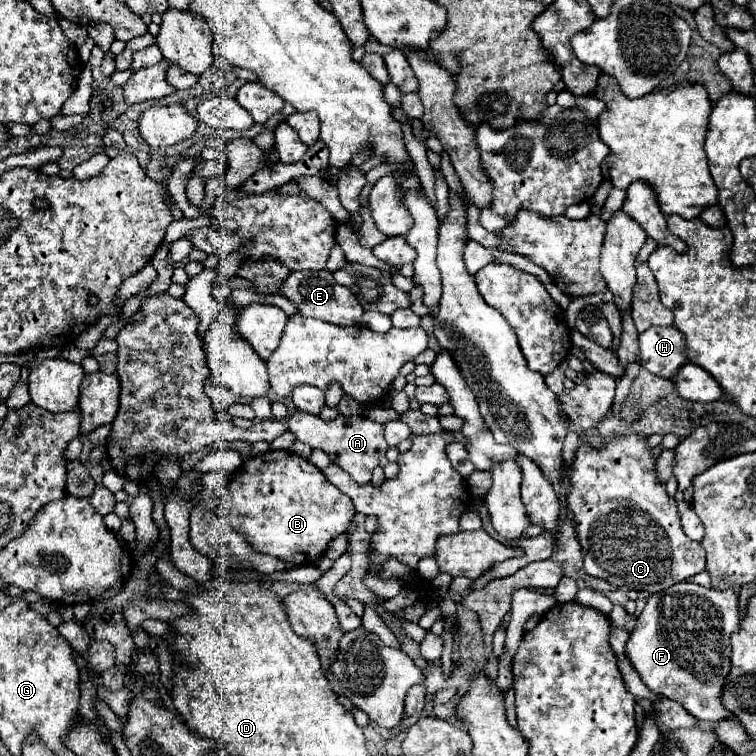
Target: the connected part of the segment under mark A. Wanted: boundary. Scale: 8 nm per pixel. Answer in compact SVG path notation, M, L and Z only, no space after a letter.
M295 410L289 418L287 418L289 430L297 436L297 440L309 444L311 448L319 448L323 450L329 460L337 466L341 466L357 484L365 484L371 480L371 472L375 466L379 466L381 458L385 458L387 452L387 442L383 436L383 424L373 422L365 416L343 416L339 414L335 420L325 422L321 420L321 416L303 412L303 410Z

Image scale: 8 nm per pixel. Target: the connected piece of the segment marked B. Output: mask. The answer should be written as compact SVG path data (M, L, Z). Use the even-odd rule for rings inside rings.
M269 450L265 454L257 454L249 458L239 472L231 476L229 488L223 496L221 506L217 508L217 514L229 524L257 550L281 560L287 560L291 564L313 564L317 558L323 556L327 544L337 536L343 534L349 526L349 522L355 516L355 506L339 492L325 476L323 472L313 466L309 460L281 450Z

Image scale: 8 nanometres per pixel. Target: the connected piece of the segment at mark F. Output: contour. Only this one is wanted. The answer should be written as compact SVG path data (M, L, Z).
M679 582L665 590L663 594L653 594L647 598L643 612L637 616L633 634L625 644L625 656L629 658L631 666L637 670L637 674L651 692L679 702L697 720L719 722L733 716L721 702L721 690L731 670L729 636L737 630L739 630L739 610L737 594L733 588L709 590L693 582Z

